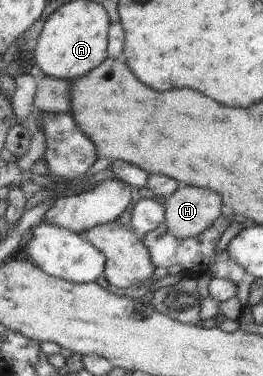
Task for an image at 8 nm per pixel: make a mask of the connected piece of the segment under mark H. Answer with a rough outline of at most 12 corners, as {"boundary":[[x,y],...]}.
{"boundary":[[183,185],[165,205],[179,238],[200,235],[226,206],[216,191]]}

